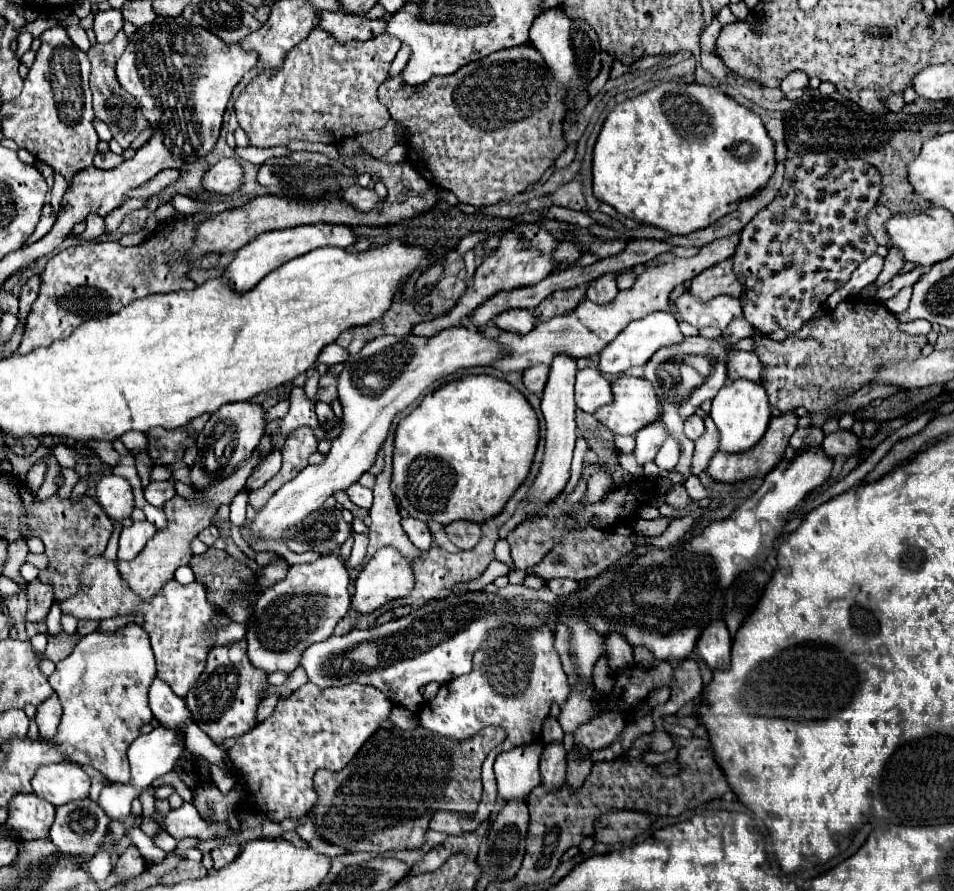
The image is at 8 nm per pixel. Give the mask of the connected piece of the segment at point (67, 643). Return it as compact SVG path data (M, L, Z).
M60 631L58 635L54 635L54 637L50 637L50 641L48 641L48 649L44 649L42 651L42 655L44 657L48 657L50 661L54 661L54 663L58 663L58 661L62 661L64 657L68 657L70 655L70 651L74 649L74 645L80 641L80 633L76 631L74 635L68 635L66 631Z

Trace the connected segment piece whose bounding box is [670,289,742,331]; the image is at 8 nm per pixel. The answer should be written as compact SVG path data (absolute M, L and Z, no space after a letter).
M686 289L670 305L676 307L676 321L686 321L698 329L718 327L724 331L732 319L742 317L740 301L734 297L724 297L724 295L714 297L710 301L700 301L692 297L692 293Z

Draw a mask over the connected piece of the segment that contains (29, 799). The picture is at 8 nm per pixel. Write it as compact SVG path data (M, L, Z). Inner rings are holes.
M18 793L12 797L8 807L8 819L4 829L8 833L16 833L20 841L36 841L48 839L48 829L52 827L56 807L38 795Z

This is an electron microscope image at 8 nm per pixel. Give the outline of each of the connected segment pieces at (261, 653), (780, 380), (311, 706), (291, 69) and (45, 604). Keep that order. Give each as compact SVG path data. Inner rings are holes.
M340 553L320 555L312 563L292 565L288 571L288 577L284 581L274 583L268 587L250 619L248 619L248 657L254 667L264 669L266 673L282 671L292 673L306 647L318 641L326 641L338 621L348 613L350 609L350 571L346 567L346 559L340 557Z
M842 301L838 307L812 321L812 333L806 339L790 335L784 341L774 341L758 331L754 331L752 339L756 345L754 353L764 361L762 385L768 401L782 413L802 405L808 411L820 413L820 409L828 409L830 405L822 403L822 399L856 393L856 389L872 379L872 373L876 373L880 365L892 365L892 361L914 361L928 343L924 335L914 337L902 333L894 313L890 313L886 305L874 301Z
M314 683L302 685L298 691L290 693L288 697L282 697L276 703L274 713L262 723L256 725L250 733L244 733L236 745L230 749L230 757L234 759L234 769L238 775L236 791L242 795L242 781L246 785L246 791L250 799L254 801L254 807L260 809L260 813L276 823L288 817L304 817L316 803L316 791L314 791L314 773L318 769L330 769L340 771L364 745L364 741L380 727L384 719L390 717L392 703L390 699L372 687L362 687L358 683L344 685L344 687L330 687L320 689Z
M316 27L302 43L290 49L280 71L254 77L236 99L236 117L250 145L276 147L292 139L338 145L344 141L342 137L382 129L390 121L390 113L380 105L376 91L388 77L398 49L400 41L388 37L388 33L364 43L338 43L328 31Z
M34 579L26 585L26 593L28 593L28 613L26 613L26 621L42 621L48 615L50 605L54 603L54 593L52 587L46 585L40 579Z

